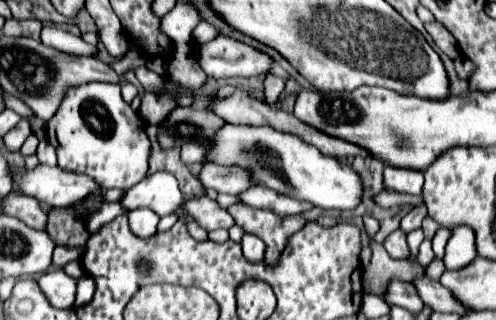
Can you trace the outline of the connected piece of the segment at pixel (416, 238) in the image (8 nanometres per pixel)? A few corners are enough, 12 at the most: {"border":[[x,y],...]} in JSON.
{"border":[[423,230],[407,234],[409,258],[417,258],[417,248],[423,242]]}

